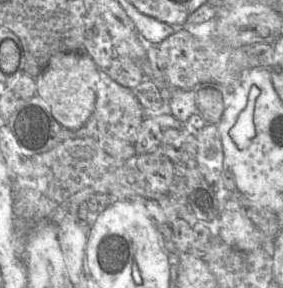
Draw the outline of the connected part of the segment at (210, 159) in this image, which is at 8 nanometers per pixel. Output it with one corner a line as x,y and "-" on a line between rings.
206,124
197,140
197,168
214,192
217,200
224,203
231,194
222,183
224,155
220,135
215,124

